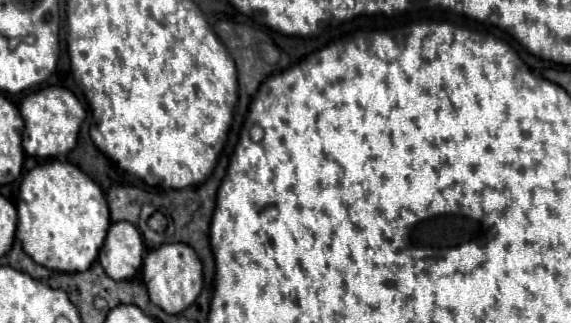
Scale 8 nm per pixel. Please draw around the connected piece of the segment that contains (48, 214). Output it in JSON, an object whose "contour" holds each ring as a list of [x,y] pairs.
{"contour":[[[47,162],[35,166],[21,182],[19,190],[19,222],[17,222],[17,238],[23,244],[23,250],[33,258],[35,264],[45,266],[49,270],[59,270],[59,272],[85,272],[89,266],[97,260],[97,254],[105,242],[107,230],[111,226],[109,220],[109,206],[107,200],[101,192],[101,188],[87,176],[83,174],[77,166],[69,162]]]}

